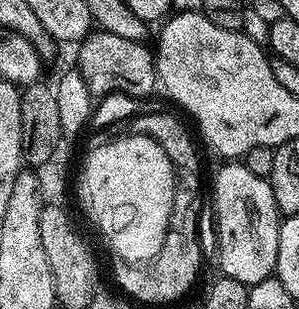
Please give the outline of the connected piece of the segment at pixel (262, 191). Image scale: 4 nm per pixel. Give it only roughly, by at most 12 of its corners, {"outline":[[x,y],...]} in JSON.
{"outline":[[241,162],[215,176],[219,269],[272,279],[281,213]]}

